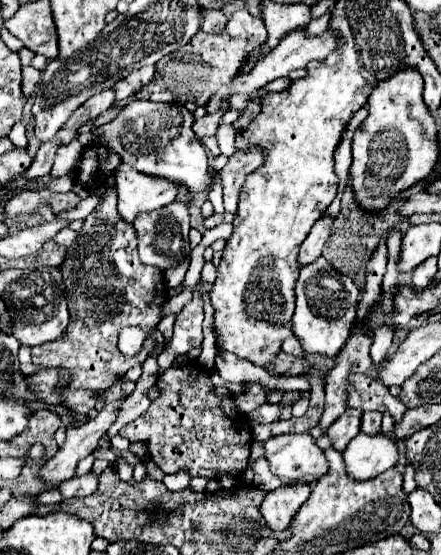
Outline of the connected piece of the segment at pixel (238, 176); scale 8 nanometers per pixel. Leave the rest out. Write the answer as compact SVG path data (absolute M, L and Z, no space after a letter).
M248 146L246 150L236 150L228 164L220 170L223 186L223 205L226 212L236 212L238 208L238 198L240 198L240 188L250 172L260 168L264 162L264 150L258 146Z

